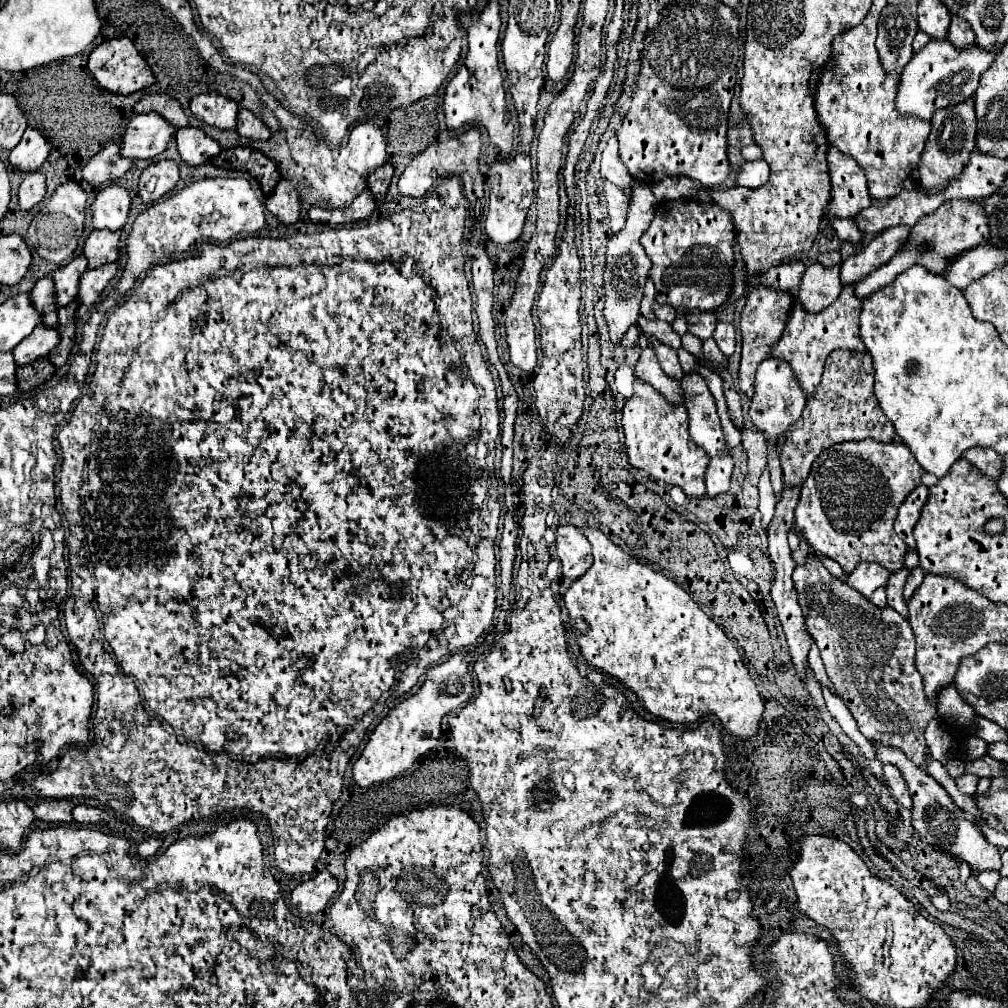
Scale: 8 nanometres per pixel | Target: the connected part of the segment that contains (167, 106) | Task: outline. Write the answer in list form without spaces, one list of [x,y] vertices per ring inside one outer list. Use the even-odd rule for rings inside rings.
[[[145,95],[143,99],[139,99],[133,107],[135,113],[149,113],[155,111],[159,113],[165,121],[171,121],[173,127],[185,127],[187,125],[187,117],[181,109],[181,105],[169,97],[169,95]]]

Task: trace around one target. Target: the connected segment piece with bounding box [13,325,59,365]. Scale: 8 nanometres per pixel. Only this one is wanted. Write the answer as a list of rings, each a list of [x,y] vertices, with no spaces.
[[[43,325],[35,327],[35,333],[31,333],[31,337],[27,337],[27,341],[21,341],[15,349],[13,349],[13,357],[17,365],[27,365],[33,363],[41,357],[47,357],[47,353],[59,343],[59,337],[55,333],[55,329],[47,329]]]

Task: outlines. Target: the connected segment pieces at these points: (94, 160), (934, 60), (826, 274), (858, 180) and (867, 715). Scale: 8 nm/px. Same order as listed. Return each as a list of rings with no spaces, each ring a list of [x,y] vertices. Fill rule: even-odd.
[[[107,143],[99,153],[95,153],[81,169],[83,181],[91,183],[93,187],[99,187],[103,183],[119,179],[123,173],[127,173],[133,165],[131,159],[119,157],[119,143]]]
[[[931,39],[919,53],[913,55],[913,59],[907,63],[907,69],[901,73],[895,97],[897,111],[901,115],[915,115],[921,121],[931,121],[937,109],[969,99],[979,85],[981,73],[991,65],[993,59],[995,53],[987,53],[977,45],[973,45],[973,49],[959,51],[947,39]]]
[[[811,263],[805,269],[803,281],[801,281],[801,291],[799,291],[799,301],[807,311],[821,311],[829,307],[841,293],[843,283],[839,277],[841,265],[825,267],[821,263]]]
[[[833,145],[827,151],[827,161],[831,175],[831,203],[825,209],[825,217],[851,217],[869,207],[871,197],[867,193],[863,169]]]
[[[809,553],[809,561],[805,565],[795,567],[793,583],[795,583],[799,605],[803,609],[807,631],[811,633],[811,637],[815,639],[821,651],[827,677],[833,683],[837,695],[845,701],[853,719],[857,721],[859,731],[869,741],[881,741],[885,745],[899,747],[915,765],[923,767],[925,753],[927,753],[923,733],[925,733],[927,723],[937,713],[935,713],[935,705],[931,705],[923,697],[923,681],[913,661],[915,637],[913,637],[909,621],[901,617],[889,605],[879,609],[877,605],[867,601],[863,595],[859,595],[855,589],[851,589],[845,581],[835,579],[813,553]]]

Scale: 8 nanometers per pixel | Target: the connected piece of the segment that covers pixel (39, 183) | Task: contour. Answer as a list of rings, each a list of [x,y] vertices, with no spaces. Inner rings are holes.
[[[29,173],[19,185],[19,207],[33,209],[45,197],[45,177],[41,173]]]

